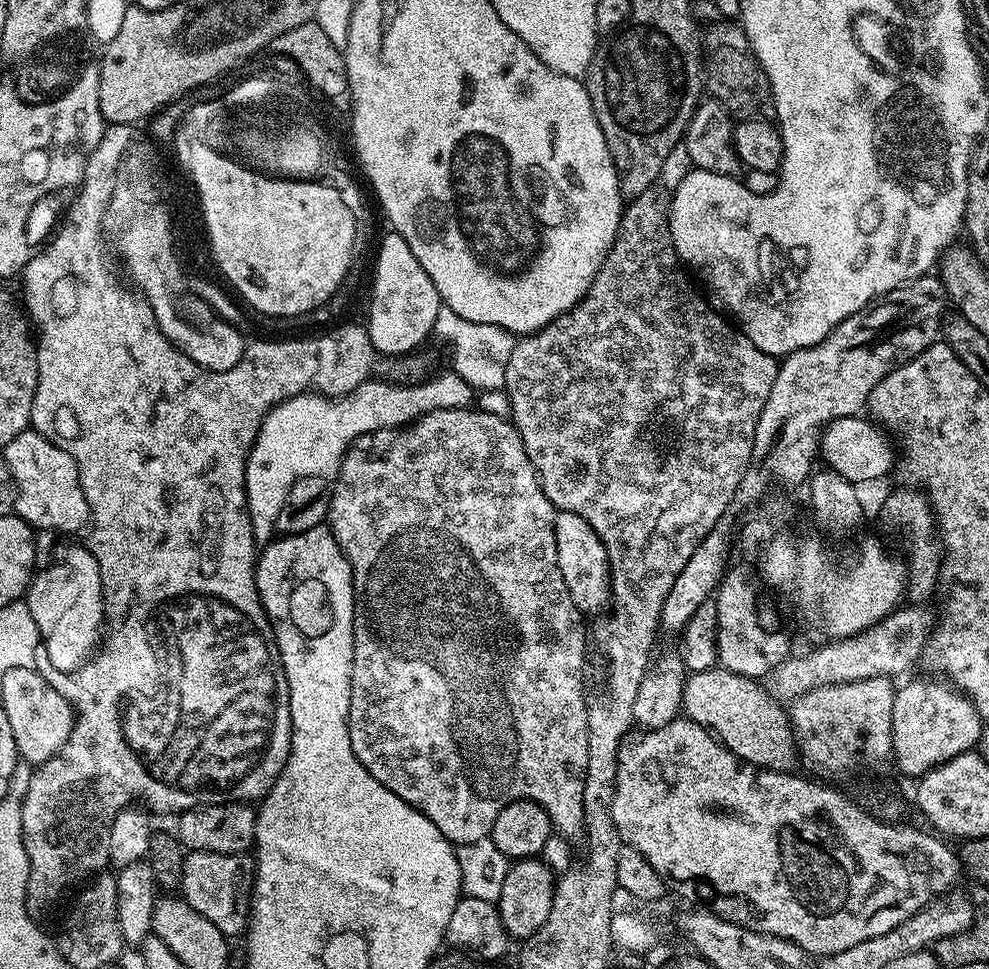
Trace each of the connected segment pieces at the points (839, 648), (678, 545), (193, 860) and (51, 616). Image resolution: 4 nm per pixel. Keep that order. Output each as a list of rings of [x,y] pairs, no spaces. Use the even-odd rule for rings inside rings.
[[[924,604],[900,606],[886,619],[846,639],[827,641],[798,658],[790,656],[764,677],[764,685],[773,699],[793,702],[797,697],[827,684],[858,682],[878,675],[897,676],[906,671],[923,655],[928,637],[935,625],[935,617]],[[906,606],[906,607],[905,607]]]
[[[660,182],[651,184],[649,188],[642,190],[642,194],[627,201],[624,214],[620,217],[616,241],[612,243],[612,249],[608,251],[608,257],[602,262],[588,293],[570,311],[564,312],[557,320],[550,321],[545,328],[521,335],[517,339],[510,354],[510,362],[506,362],[503,386],[503,391],[508,392],[508,404],[512,407],[510,419],[522,438],[522,446],[538,474],[546,498],[550,498],[556,509],[578,514],[580,518],[590,522],[608,555],[612,598],[606,614],[597,619],[601,620],[597,622],[596,629],[591,629],[590,636],[595,647],[597,644],[608,659],[608,694],[596,696],[600,701],[600,708],[596,708],[596,724],[604,728],[604,724],[612,720],[612,724],[616,724],[616,728],[612,728],[616,736],[621,736],[620,724],[624,724],[624,700],[632,696],[632,688],[638,688],[653,659],[652,646],[656,642],[656,632],[661,631],[663,603],[670,594],[670,586],[674,586],[674,578],[682,574],[682,566],[690,562],[690,554],[698,550],[706,534],[710,534],[710,530],[714,530],[714,526],[729,511],[728,507],[733,507],[744,471],[752,462],[754,430],[758,426],[762,406],[766,406],[766,398],[770,398],[770,389],[774,387],[778,367],[777,357],[758,350],[758,346],[754,346],[754,342],[750,342],[750,338],[746,338],[744,331],[727,315],[721,314],[703,295],[700,297],[696,293],[697,285],[681,264],[680,255],[674,250],[674,242],[670,238],[668,207],[672,204],[672,194],[662,185]]]
[[[192,850],[187,853],[180,868],[179,895],[202,918],[214,922],[218,930],[229,938],[243,937],[248,931],[248,918],[252,906],[252,885],[256,875],[256,862],[251,855],[240,853],[218,853]]]
[[[80,546],[77,552],[69,554],[65,560],[57,559],[48,568],[39,569],[33,575],[26,593],[26,603],[37,632],[42,641],[42,652],[48,655],[51,667],[57,672],[72,672],[88,663],[102,640],[104,627],[104,592],[100,589],[100,571],[94,554],[87,547]]]

